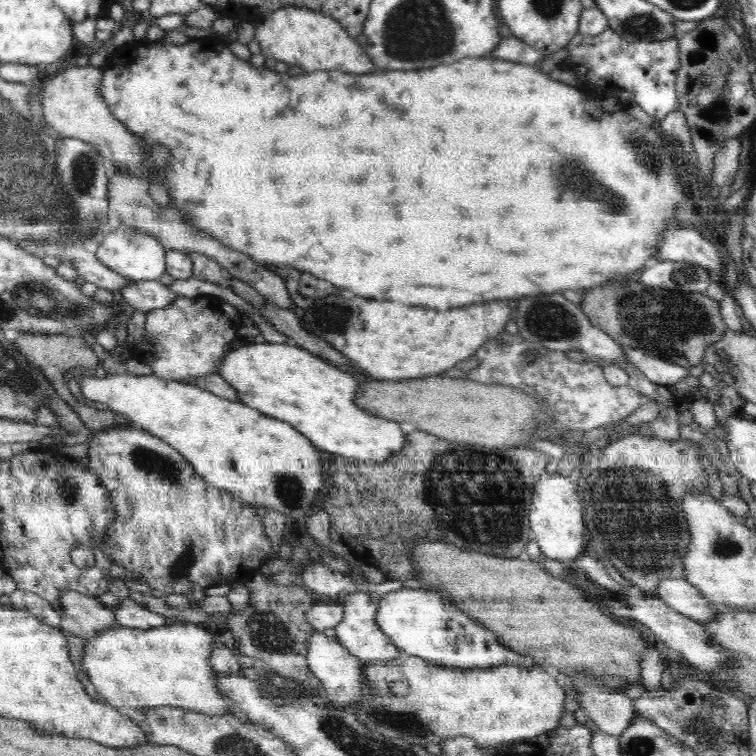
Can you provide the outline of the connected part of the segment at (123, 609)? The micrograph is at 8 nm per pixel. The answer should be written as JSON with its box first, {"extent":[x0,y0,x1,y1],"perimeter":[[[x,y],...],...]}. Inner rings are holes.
{"extent":[114,600,166,630],"perimeter":[[[119,600],[114,610],[114,617],[120,626],[146,630],[158,628],[166,624],[166,617],[160,613],[152,612],[140,603],[130,600]]]}

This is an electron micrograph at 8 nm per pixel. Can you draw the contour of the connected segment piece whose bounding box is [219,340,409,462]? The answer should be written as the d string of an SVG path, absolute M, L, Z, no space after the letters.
M250 341L224 356L219 375L238 391L238 402L290 423L328 454L352 461L387 462L407 446L409 428L377 417L355 403L360 384L354 374L292 342Z

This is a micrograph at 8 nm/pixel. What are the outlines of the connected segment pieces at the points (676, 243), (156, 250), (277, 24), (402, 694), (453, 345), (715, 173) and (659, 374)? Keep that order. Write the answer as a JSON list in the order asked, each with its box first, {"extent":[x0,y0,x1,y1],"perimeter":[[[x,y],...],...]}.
[{"extent":[655,220,724,272],"perimeter":[[[678,220],[667,231],[663,246],[655,259],[694,263],[712,272],[720,272],[724,266],[718,246],[703,233],[698,234],[696,229],[682,227]]]},{"extent":[93,223,168,281],"perimeter":[[[124,223],[115,224],[112,230],[104,235],[104,240],[93,249],[102,264],[114,269],[114,272],[135,281],[156,280],[166,272],[168,251],[159,237],[140,231]]]},{"extent":[254,7,380,74],"perimeter":[[[285,7],[264,15],[264,21],[255,28],[254,37],[260,43],[265,57],[276,58],[288,66],[300,66],[306,73],[333,70],[348,74],[366,74],[378,73],[380,70],[368,56],[366,49],[340,23],[309,9]]]},{"extent":[349,655,566,748],"perimeter":[[[407,655],[404,658],[397,659],[395,662],[366,662],[366,675],[370,678],[370,683],[374,685],[374,688],[378,689],[378,695],[375,698],[364,700],[360,702],[358,706],[352,704],[349,710],[356,713],[364,723],[364,727],[368,727],[371,732],[376,732],[382,736],[382,738],[387,738],[388,740],[400,740],[403,744],[412,745],[418,744],[422,747],[425,744],[440,744],[442,738],[466,736],[474,737],[475,742],[478,746],[483,746],[488,748],[489,746],[494,746],[496,744],[504,744],[506,742],[514,742],[514,740],[522,739],[532,739],[536,738],[539,734],[543,732],[553,731],[559,726],[560,717],[564,714],[564,700],[566,700],[566,694],[562,687],[558,685],[556,679],[548,675],[544,670],[540,670],[540,665],[532,666],[530,668],[524,668],[519,665],[495,665],[490,668],[456,668],[447,667],[444,665],[435,665],[427,660],[421,659],[420,657],[414,655]]]},{"extent":[301,296,512,381],"perimeter":[[[358,296],[305,299],[309,305],[306,315],[301,314],[302,327],[374,376],[372,380],[401,381],[440,374],[474,356],[474,352],[494,340],[512,320],[512,308],[506,302],[438,312],[432,308],[404,306],[390,300],[364,300]]]},{"extent":[710,137,742,188],"perimeter":[[[739,137],[725,140],[724,146],[715,154],[714,170],[712,170],[710,178],[711,185],[721,188],[734,182],[738,166],[740,166],[741,150],[742,145]]]},{"extent":[624,347,692,386],"perimeter":[[[624,347],[624,352],[651,383],[654,382],[666,386],[674,385],[692,374],[691,371],[688,371],[686,367],[682,367],[682,365],[667,362],[666,359],[650,355],[640,349],[634,350]]]}]

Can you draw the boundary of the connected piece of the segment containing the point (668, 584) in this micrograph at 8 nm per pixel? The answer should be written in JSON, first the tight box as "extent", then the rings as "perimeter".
{"extent":[656,578,718,623],"perimeter":[[[685,578],[664,580],[659,583],[659,592],[656,598],[699,623],[710,623],[718,618],[717,607],[705,600],[696,587],[692,586]]]}

